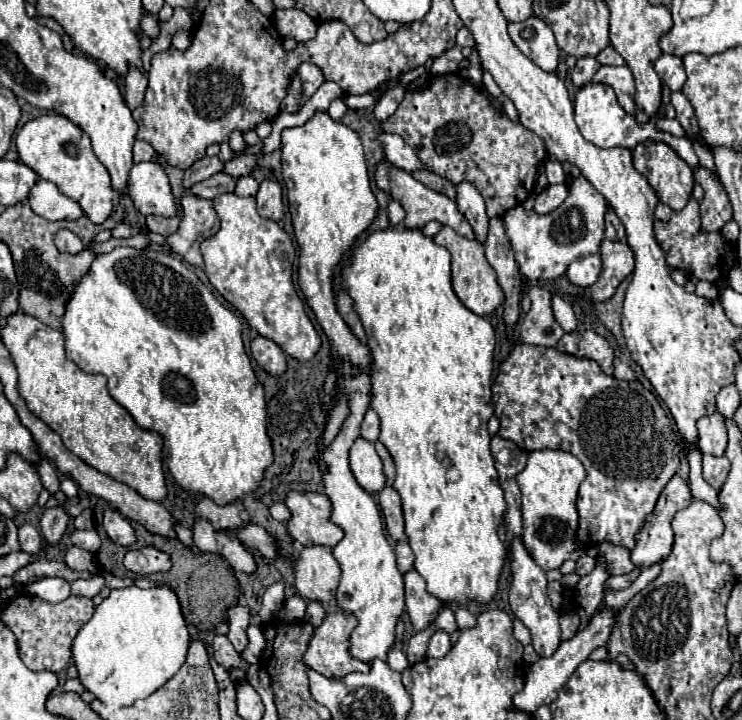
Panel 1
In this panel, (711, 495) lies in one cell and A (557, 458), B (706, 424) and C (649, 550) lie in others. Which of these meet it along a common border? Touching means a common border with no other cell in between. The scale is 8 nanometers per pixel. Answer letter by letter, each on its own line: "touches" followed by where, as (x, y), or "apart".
A: apart
B: touches (698, 448)
C: touches (690, 490)

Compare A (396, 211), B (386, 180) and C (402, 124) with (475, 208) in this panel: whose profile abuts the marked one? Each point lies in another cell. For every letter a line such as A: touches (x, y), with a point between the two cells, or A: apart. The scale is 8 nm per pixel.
A: apart
B: touches (465, 217)
C: touches (478, 192)

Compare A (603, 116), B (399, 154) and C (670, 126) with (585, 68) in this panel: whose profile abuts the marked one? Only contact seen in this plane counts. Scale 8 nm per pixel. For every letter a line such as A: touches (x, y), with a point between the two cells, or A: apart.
A: touches (583, 84)
B: apart
C: apart

